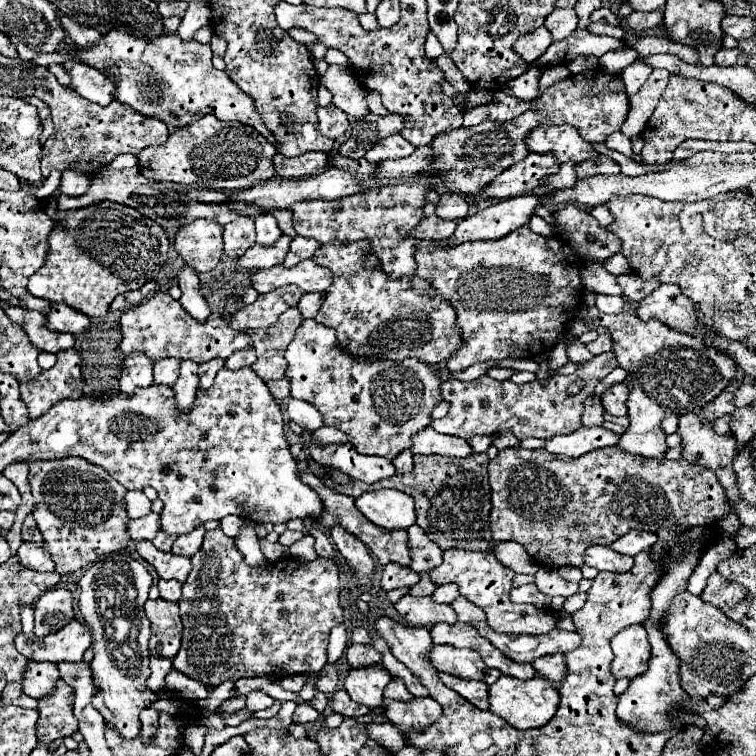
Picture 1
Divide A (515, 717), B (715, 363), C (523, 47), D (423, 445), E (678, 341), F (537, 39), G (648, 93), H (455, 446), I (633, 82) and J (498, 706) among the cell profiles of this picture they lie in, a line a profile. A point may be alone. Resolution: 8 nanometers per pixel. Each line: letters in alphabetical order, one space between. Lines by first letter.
A J
B E
C F
D H
G
I

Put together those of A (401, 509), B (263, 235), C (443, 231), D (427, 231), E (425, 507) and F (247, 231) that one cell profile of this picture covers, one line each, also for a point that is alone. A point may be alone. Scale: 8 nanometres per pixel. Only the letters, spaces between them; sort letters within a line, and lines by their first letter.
A
B
C D
E
F

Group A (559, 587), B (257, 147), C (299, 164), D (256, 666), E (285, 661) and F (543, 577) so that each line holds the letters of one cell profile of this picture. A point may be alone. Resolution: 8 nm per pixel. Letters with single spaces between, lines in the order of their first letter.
A F
B
C
D E

